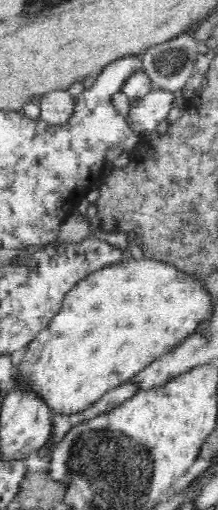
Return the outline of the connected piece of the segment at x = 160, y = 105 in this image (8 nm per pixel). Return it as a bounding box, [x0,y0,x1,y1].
[127,88,173,136]

